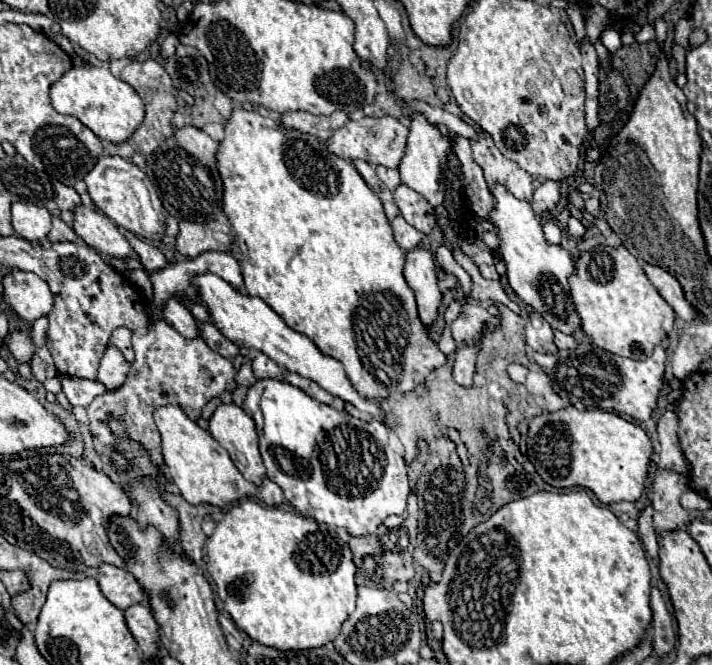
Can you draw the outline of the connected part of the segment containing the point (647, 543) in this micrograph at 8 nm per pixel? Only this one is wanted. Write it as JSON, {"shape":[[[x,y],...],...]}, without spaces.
{"shape":[[[648,506],[645,511],[641,511],[641,514],[638,518],[637,533],[639,539],[641,539],[641,543],[643,543],[643,547],[645,547],[645,551],[647,551],[647,555],[649,555],[651,559],[655,559],[655,561],[657,561],[657,557],[659,557],[660,546],[658,542],[658,536],[653,527],[652,506]]]}

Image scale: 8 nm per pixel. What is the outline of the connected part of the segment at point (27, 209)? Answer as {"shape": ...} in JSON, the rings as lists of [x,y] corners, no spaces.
{"shape":[[[13,203],[13,229],[21,239],[35,243],[41,243],[49,229],[51,229],[51,213],[45,207],[37,207],[31,203]]]}

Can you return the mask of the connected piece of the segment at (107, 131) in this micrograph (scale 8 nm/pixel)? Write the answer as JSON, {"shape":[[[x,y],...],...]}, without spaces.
{"shape":[[[81,65],[67,71],[49,91],[51,103],[59,113],[71,115],[79,119],[85,127],[89,127],[99,139],[111,141],[111,143],[125,143],[131,139],[131,133],[141,125],[145,117],[145,107],[141,97],[135,93],[135,89],[115,75],[111,75],[109,69],[97,67],[97,65]]]}

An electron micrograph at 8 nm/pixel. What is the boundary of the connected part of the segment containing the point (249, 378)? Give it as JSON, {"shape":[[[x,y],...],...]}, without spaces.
{"shape":[[[241,365],[241,369],[237,371],[235,375],[235,381],[237,385],[243,385],[243,387],[251,387],[257,379],[253,377],[253,371],[251,371],[251,365]]]}

